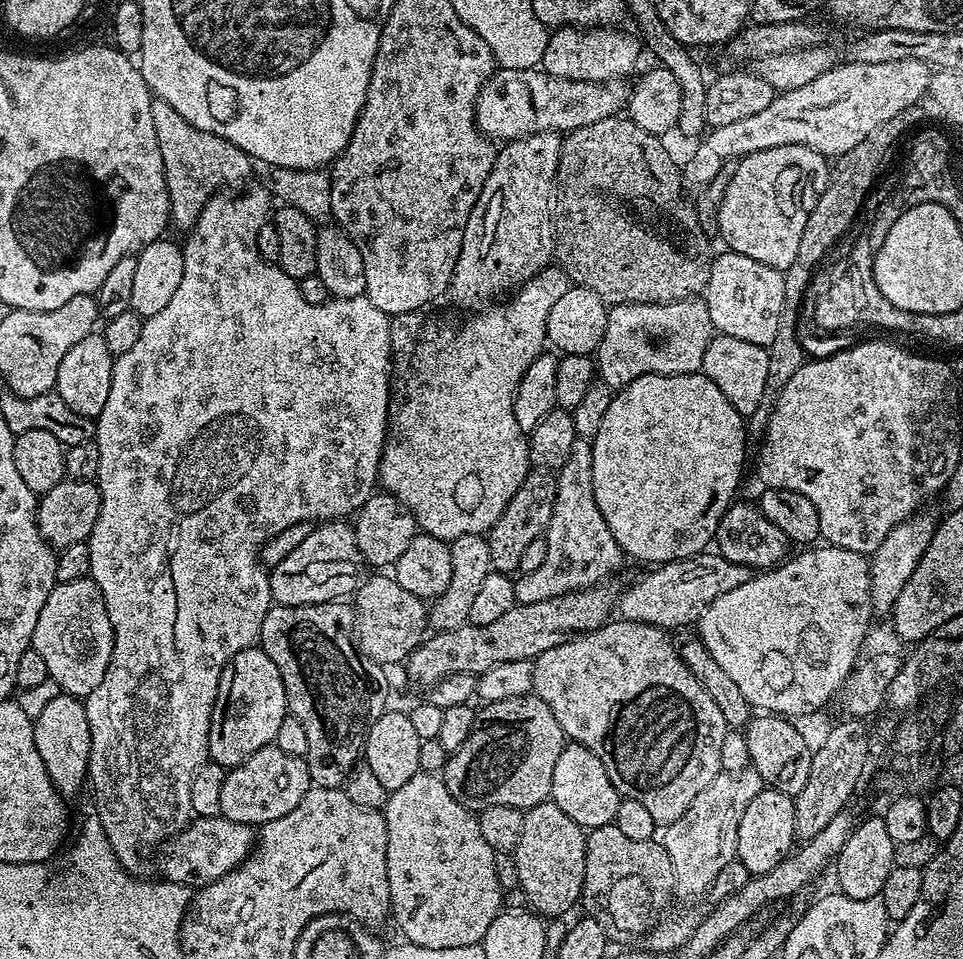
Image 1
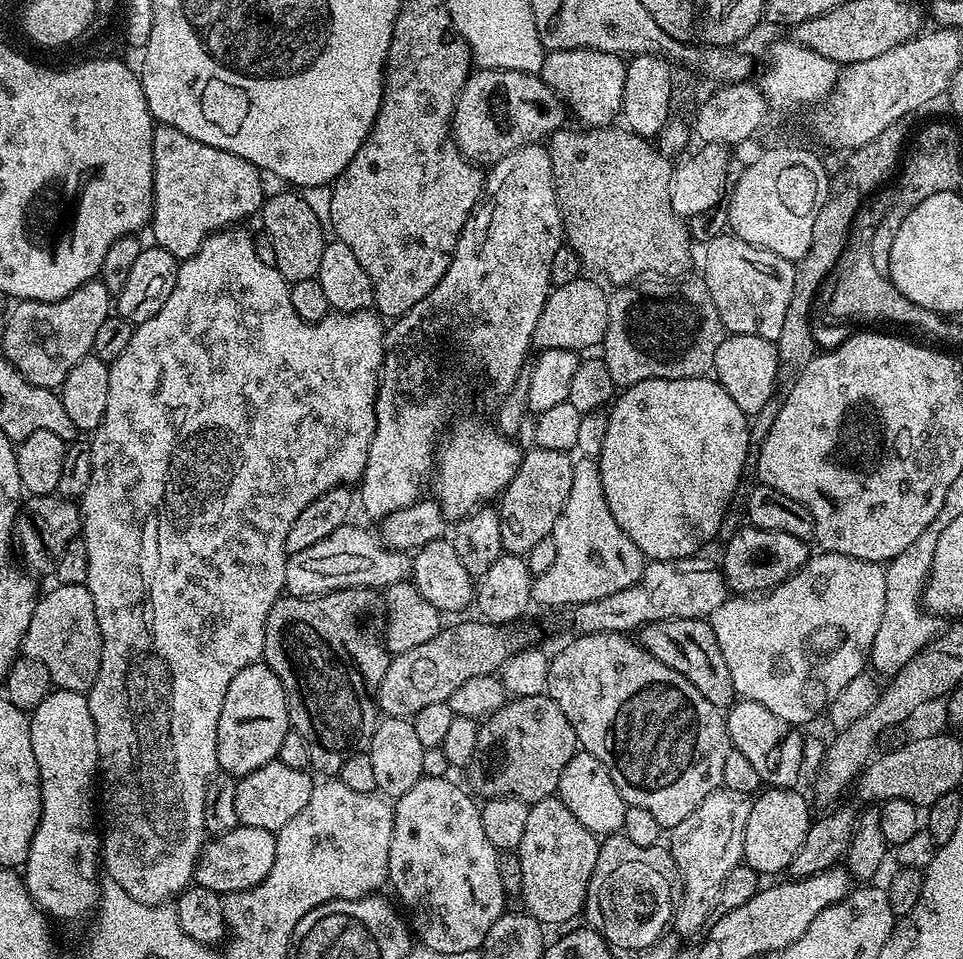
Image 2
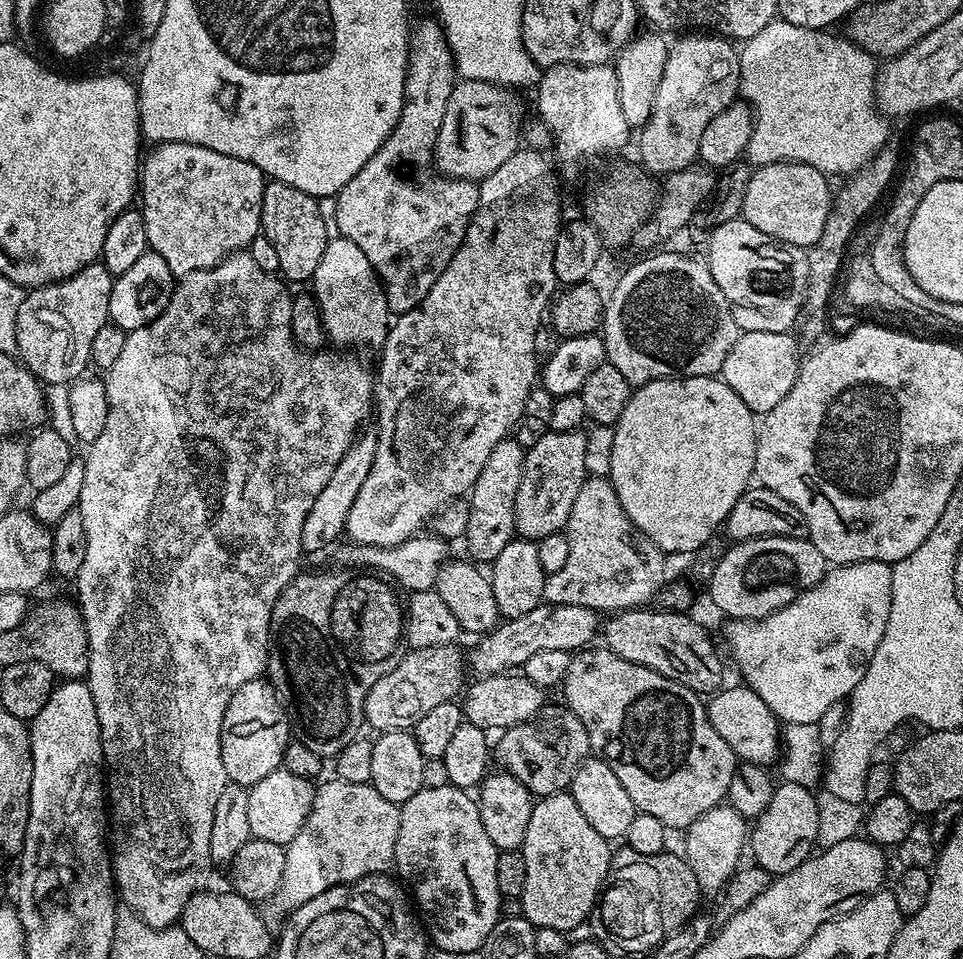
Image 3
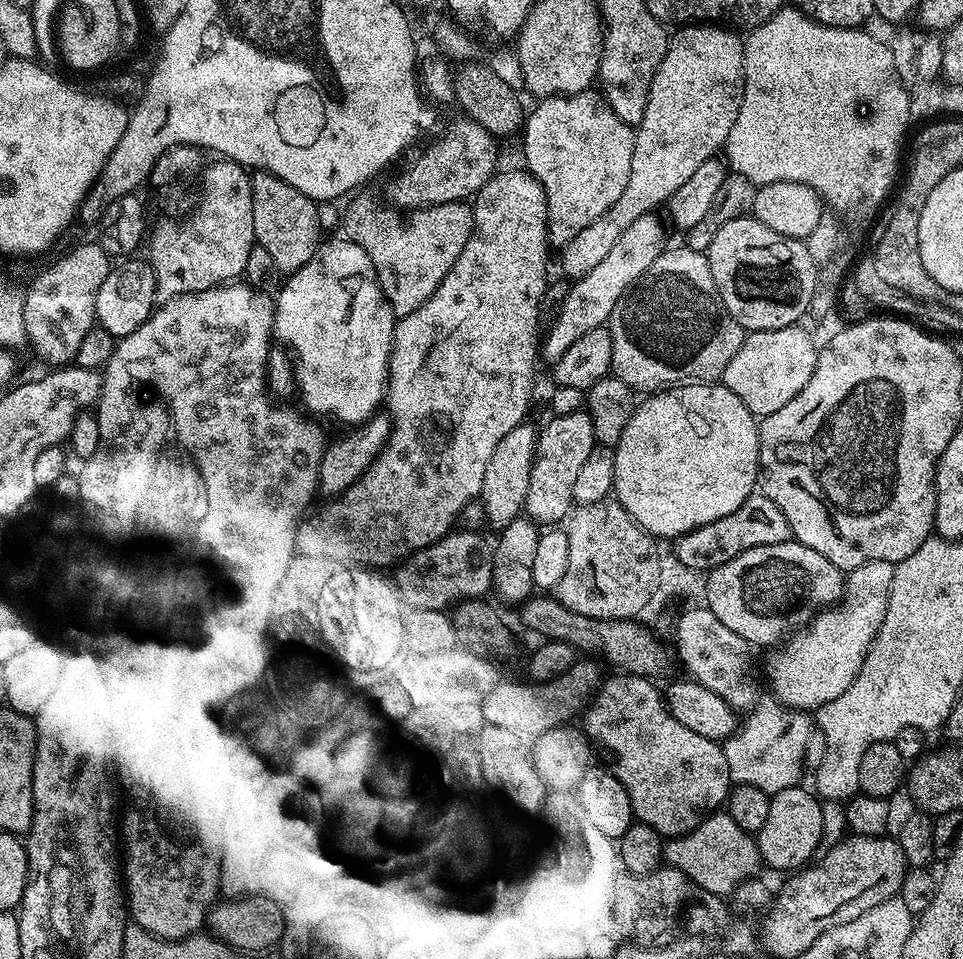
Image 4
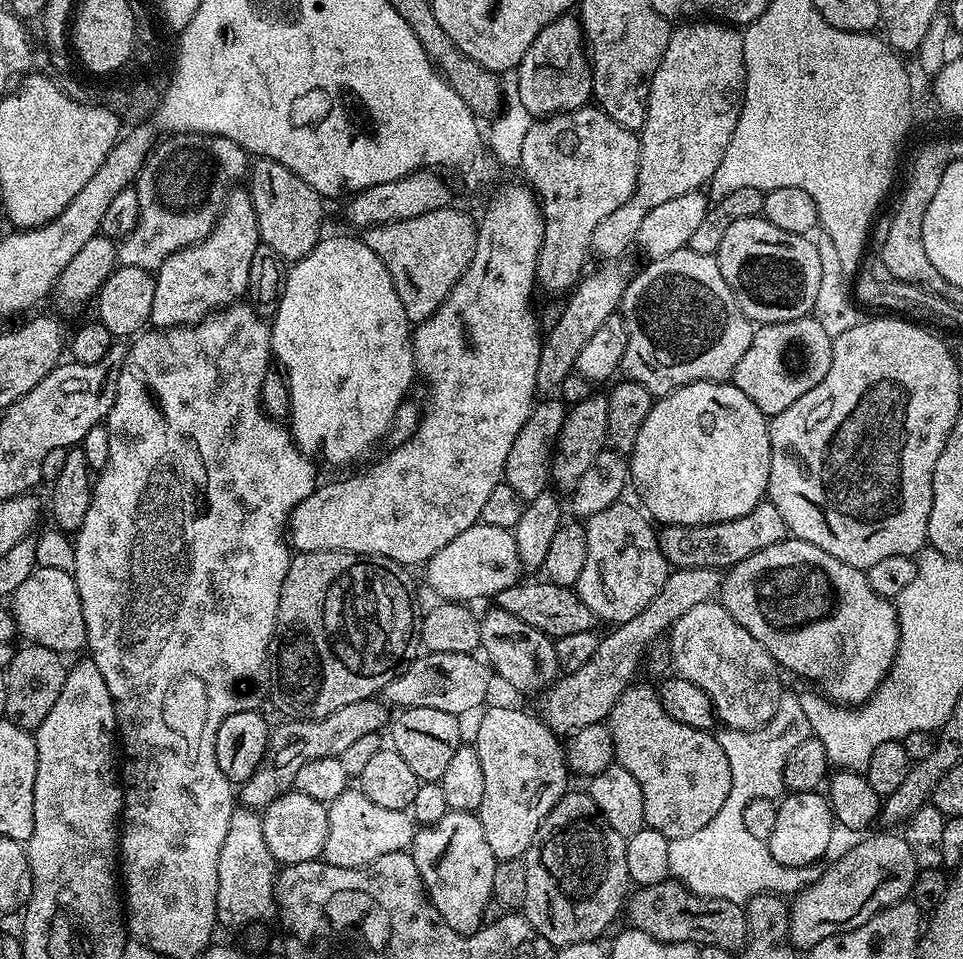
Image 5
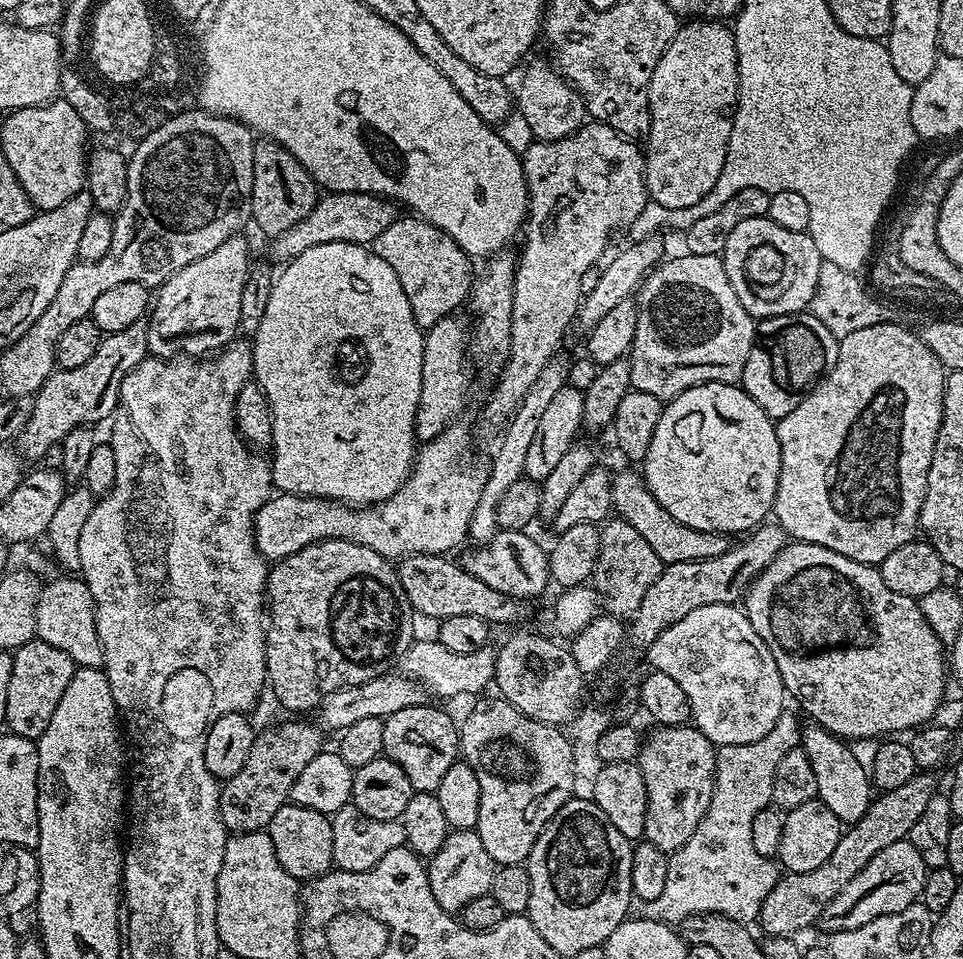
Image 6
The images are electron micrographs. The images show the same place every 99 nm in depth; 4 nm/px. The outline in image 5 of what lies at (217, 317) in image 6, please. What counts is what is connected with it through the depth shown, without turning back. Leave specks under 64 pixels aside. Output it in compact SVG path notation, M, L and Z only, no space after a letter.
M237 186L229 191L228 201L207 238L170 254L155 273L151 323L160 330L198 324L205 316L237 303L248 291L250 261L260 244L252 194L247 187Z

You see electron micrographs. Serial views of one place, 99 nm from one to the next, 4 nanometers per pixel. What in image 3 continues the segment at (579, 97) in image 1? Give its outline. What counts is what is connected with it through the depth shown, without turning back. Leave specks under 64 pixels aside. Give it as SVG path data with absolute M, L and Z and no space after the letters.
M460 80L450 94L450 102L446 102L446 115L442 117L442 126L438 130L434 153L436 171L442 176L473 182L494 174L494 170L498 170L498 166L513 156L522 144L525 116L516 96L519 95L503 84Z

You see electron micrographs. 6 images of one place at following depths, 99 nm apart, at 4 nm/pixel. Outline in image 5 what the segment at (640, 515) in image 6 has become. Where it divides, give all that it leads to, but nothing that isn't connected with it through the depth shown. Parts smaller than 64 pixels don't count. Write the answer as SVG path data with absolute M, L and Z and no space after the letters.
M761 502L750 510L750 514L742 514L742 518L730 518L717 524L665 524L659 529L658 539L662 554L668 559L673 569L678 568L714 568L727 570L738 562L750 558L750 554L758 554L758 550L766 550L766 546L774 546L778 542L789 539L790 533L786 522L782 522L782 514L767 502Z

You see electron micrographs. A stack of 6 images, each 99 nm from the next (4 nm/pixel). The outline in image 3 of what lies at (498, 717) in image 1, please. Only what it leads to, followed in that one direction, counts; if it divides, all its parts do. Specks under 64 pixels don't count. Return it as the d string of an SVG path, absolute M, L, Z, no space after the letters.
M566 706L559 707L545 707L539 716L533 716L525 724L503 729L499 733L500 741L494 744L495 763L497 760L503 771L518 778L536 798L565 791L571 785L576 767L590 752L586 726Z

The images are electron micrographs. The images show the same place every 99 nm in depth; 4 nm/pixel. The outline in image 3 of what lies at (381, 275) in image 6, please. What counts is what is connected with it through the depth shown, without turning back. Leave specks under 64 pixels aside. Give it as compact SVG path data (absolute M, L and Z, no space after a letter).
M339 236L337 240L330 240L326 246L326 254L322 254L322 262L318 262L318 270L314 270L310 281L310 291L316 297L316 304L320 307L320 313L324 319L324 335L329 341L336 344L354 344L356 346L370 346L379 349L388 336L390 327L390 313L384 285L380 282L380 277L376 275L374 266L344 236Z

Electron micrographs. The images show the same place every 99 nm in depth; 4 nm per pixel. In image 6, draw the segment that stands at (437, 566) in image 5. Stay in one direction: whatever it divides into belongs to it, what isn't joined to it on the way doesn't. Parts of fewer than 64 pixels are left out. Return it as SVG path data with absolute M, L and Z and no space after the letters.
M497 531L492 539L475 549L477 552L473 556L462 560L462 566L467 572L474 574L474 578L486 582L486 586L490 586L490 590L502 590L502 594L507 596L531 601L532 596L542 595L544 587L549 587L550 577L547 551L543 547L540 549L539 542L528 535L527 531Z

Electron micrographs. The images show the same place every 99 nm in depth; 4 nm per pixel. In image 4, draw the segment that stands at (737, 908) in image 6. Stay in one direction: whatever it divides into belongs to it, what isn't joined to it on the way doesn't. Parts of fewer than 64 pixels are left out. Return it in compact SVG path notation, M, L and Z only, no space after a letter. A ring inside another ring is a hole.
M761 695L751 708L744 728L723 741L726 764L736 784L758 786L766 793L795 788L806 769L806 748L814 731L814 720L807 711L790 708L780 703L775 695ZM709 814L687 836L669 839L664 845L664 860L715 896L727 897L743 880L757 875L756 867L761 867L762 861L755 839L735 826L720 828L718 817Z

